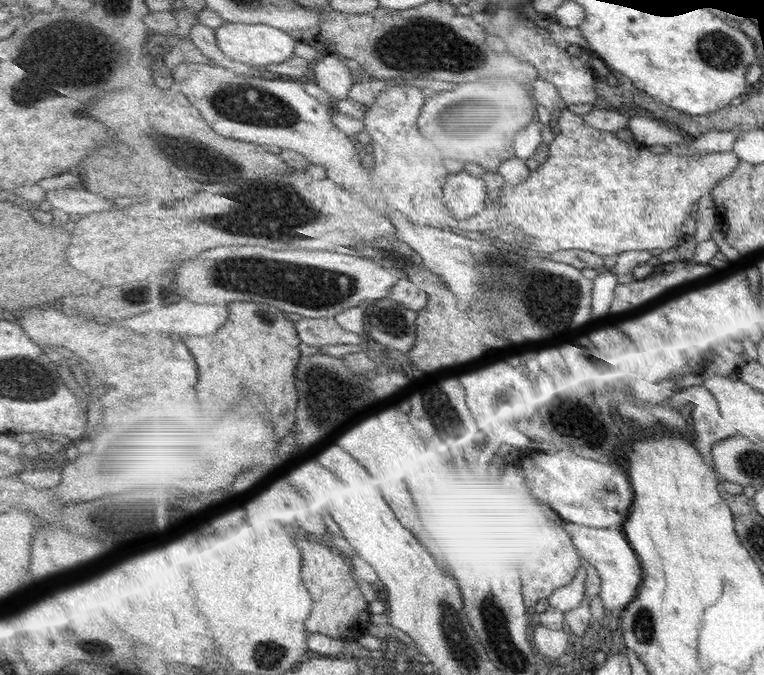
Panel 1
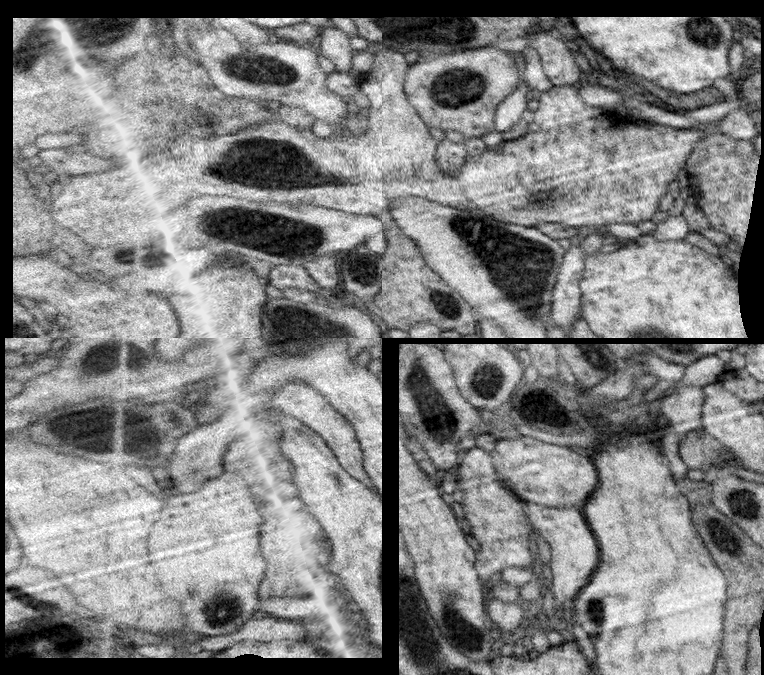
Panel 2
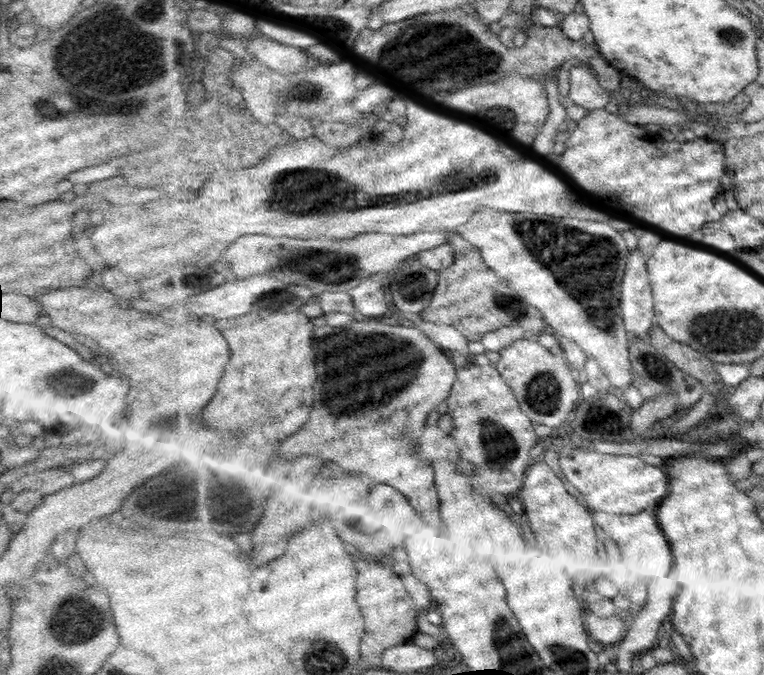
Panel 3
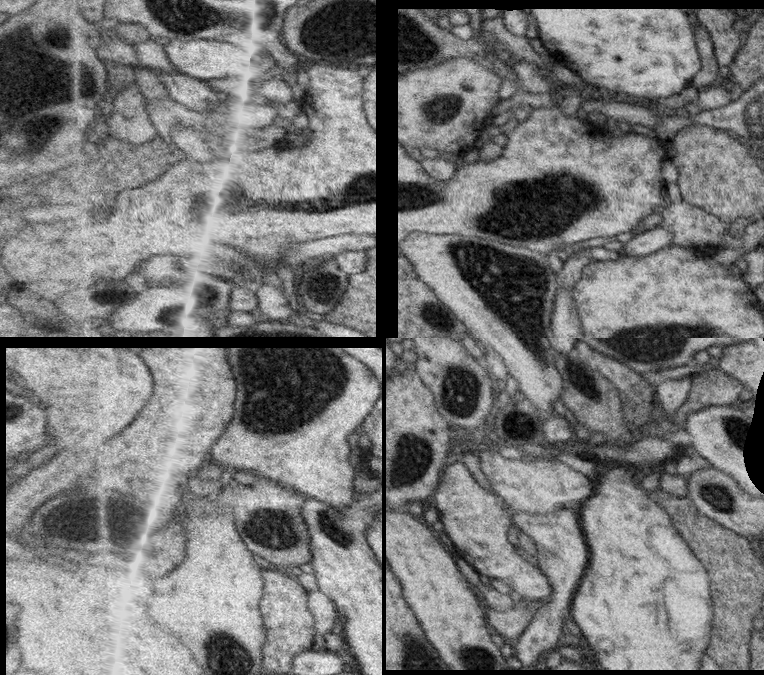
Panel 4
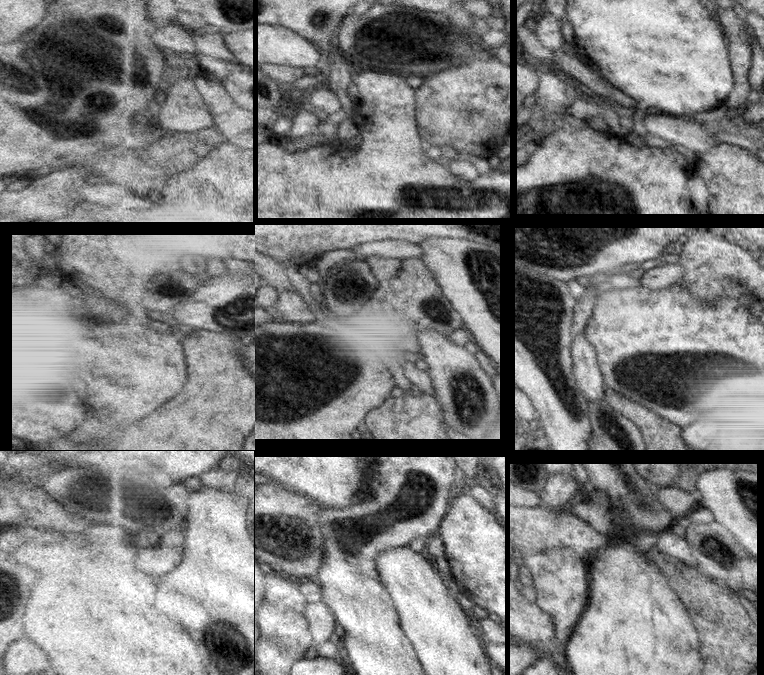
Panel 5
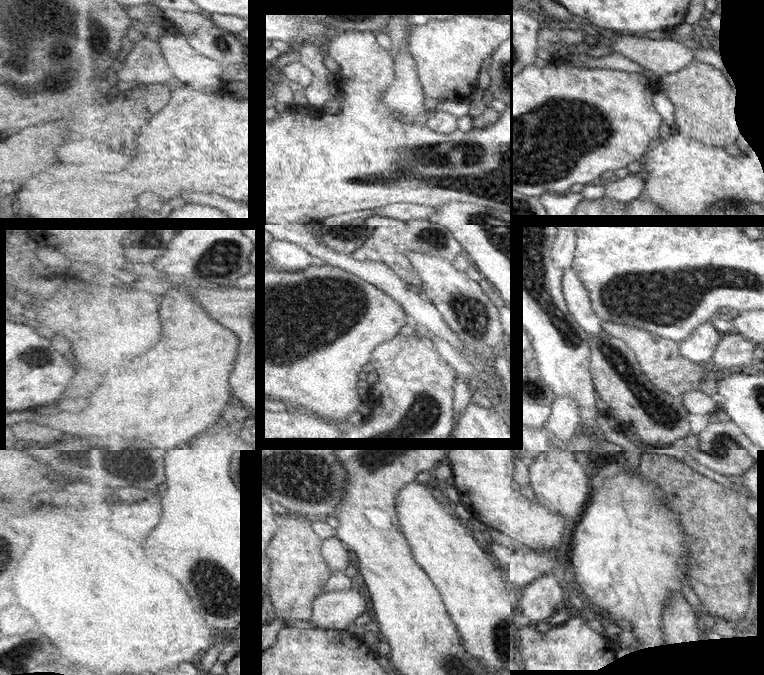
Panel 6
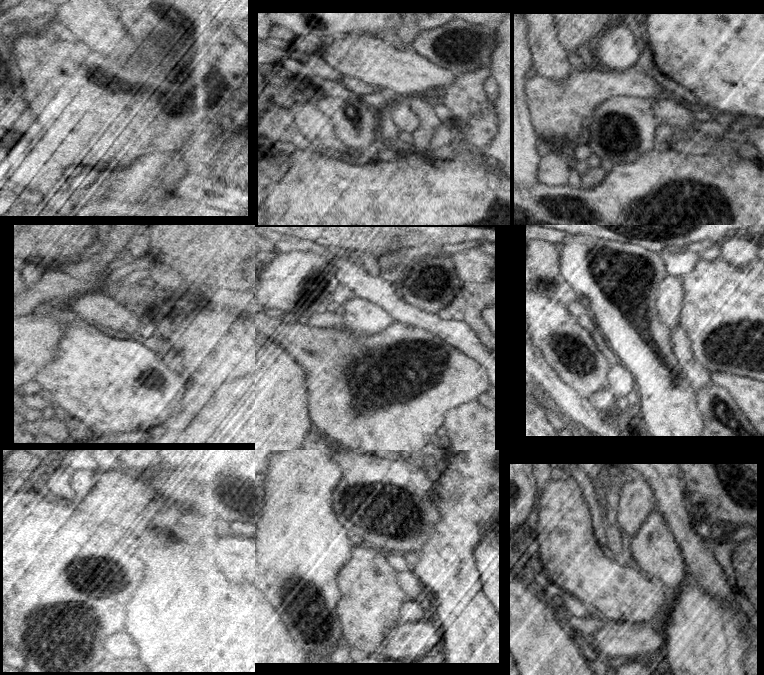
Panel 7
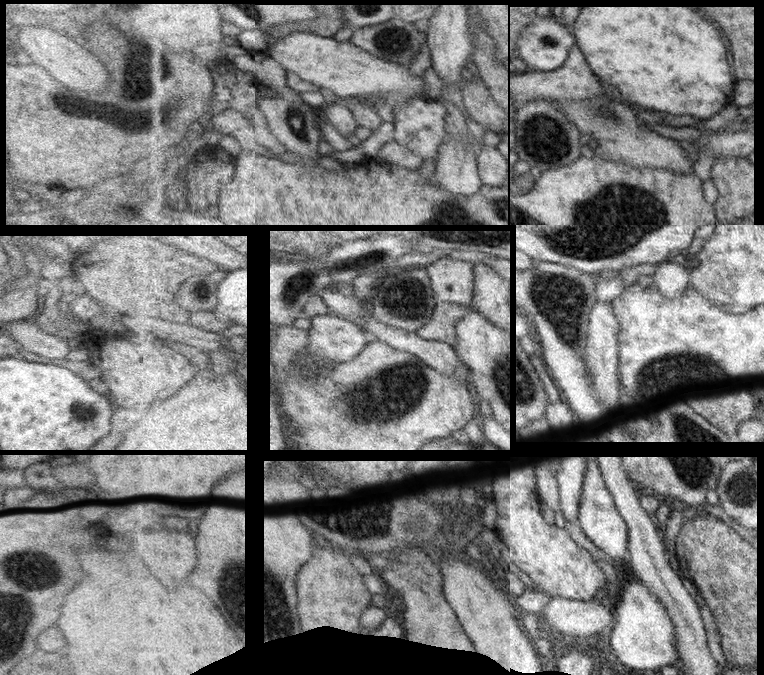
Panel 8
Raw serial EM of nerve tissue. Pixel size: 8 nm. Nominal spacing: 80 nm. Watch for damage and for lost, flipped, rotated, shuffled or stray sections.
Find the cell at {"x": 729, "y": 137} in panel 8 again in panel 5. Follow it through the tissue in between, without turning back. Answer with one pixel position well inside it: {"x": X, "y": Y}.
{"x": 699, "y": 138}

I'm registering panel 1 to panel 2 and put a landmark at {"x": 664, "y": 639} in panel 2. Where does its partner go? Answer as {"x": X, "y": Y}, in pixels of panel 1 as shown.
{"x": 714, "y": 653}

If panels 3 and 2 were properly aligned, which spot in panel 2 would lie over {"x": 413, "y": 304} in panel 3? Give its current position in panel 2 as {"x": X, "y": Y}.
{"x": 363, "y": 285}

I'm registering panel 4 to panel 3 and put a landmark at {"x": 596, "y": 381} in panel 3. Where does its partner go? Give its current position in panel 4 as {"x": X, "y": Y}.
{"x": 514, "y": 384}

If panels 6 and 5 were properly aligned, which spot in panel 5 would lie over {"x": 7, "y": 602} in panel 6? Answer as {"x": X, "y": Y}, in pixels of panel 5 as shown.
{"x": 16, "y": 637}

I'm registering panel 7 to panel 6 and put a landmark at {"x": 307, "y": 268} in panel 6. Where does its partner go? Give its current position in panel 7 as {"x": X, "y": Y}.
{"x": 388, "y": 328}

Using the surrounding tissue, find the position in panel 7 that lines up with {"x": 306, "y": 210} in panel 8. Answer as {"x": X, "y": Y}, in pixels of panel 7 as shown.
{"x": 366, "y": 209}

